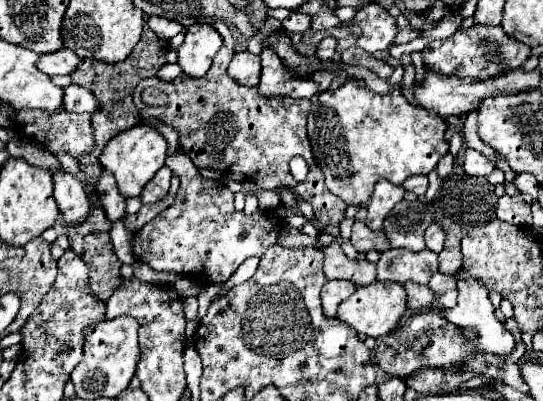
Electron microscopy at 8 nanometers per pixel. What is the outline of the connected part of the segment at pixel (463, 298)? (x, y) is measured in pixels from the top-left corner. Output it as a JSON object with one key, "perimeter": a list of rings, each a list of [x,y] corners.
{"perimeter":[[[463,267],[455,273],[457,277],[457,283],[459,283],[459,297],[457,297],[457,305],[453,309],[443,309],[443,315],[455,323],[457,327],[463,327],[463,329],[471,329],[479,335],[479,347],[487,353],[495,353],[495,355],[501,355],[501,357],[507,357],[513,349],[515,349],[515,341],[513,341],[513,335],[503,327],[503,323],[497,321],[495,317],[495,311],[493,311],[493,305],[489,301],[489,291],[485,289],[485,285],[471,273],[471,271],[465,271]]]}

